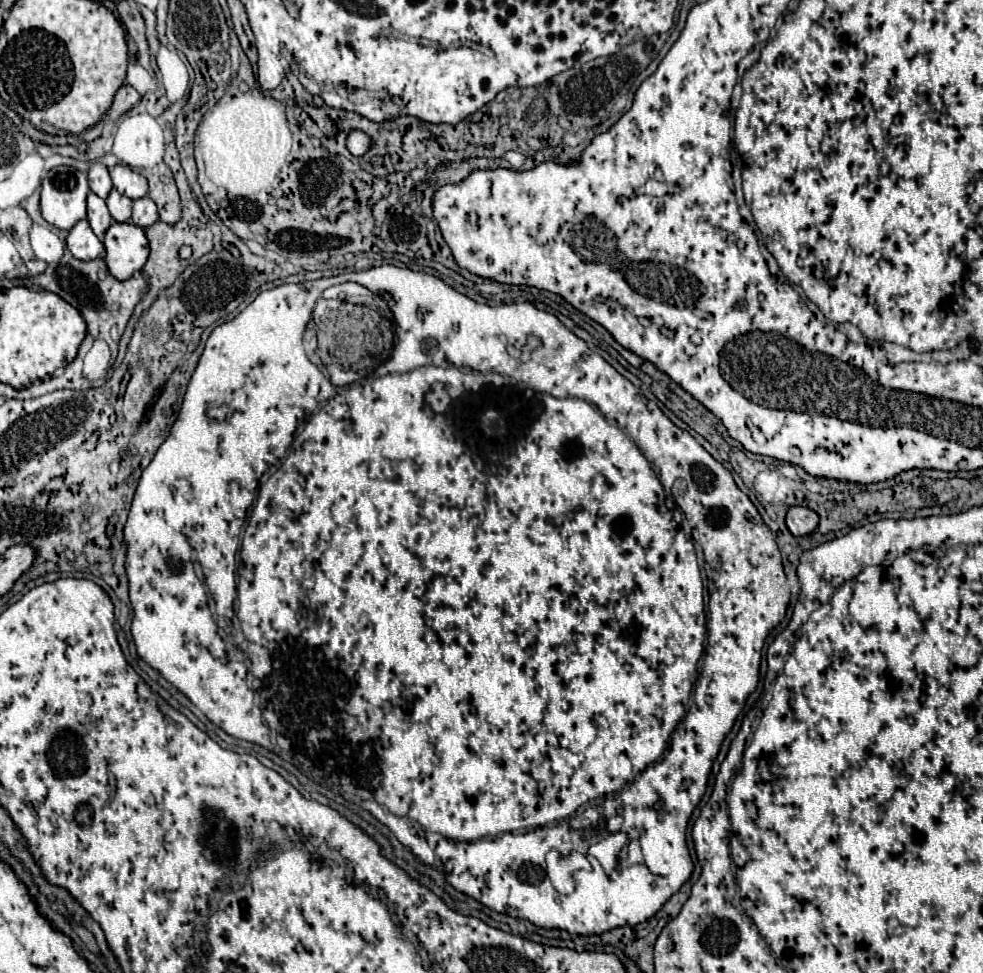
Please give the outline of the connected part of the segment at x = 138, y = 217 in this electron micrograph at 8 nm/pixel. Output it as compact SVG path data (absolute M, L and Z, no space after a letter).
M142 197L134 201L132 209L132 223L146 229L158 221L158 209L150 197Z

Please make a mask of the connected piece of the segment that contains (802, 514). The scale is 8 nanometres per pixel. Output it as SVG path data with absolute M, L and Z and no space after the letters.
M790 507L786 515L786 525L792 535L808 535L818 527L818 515L808 507Z

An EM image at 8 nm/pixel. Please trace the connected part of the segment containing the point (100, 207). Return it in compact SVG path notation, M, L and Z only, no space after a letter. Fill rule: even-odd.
M88 193L88 223L90 227L94 229L94 233L102 239L106 229L110 227L112 223L112 217L110 217L110 211L104 203L104 199L100 199L96 193Z

